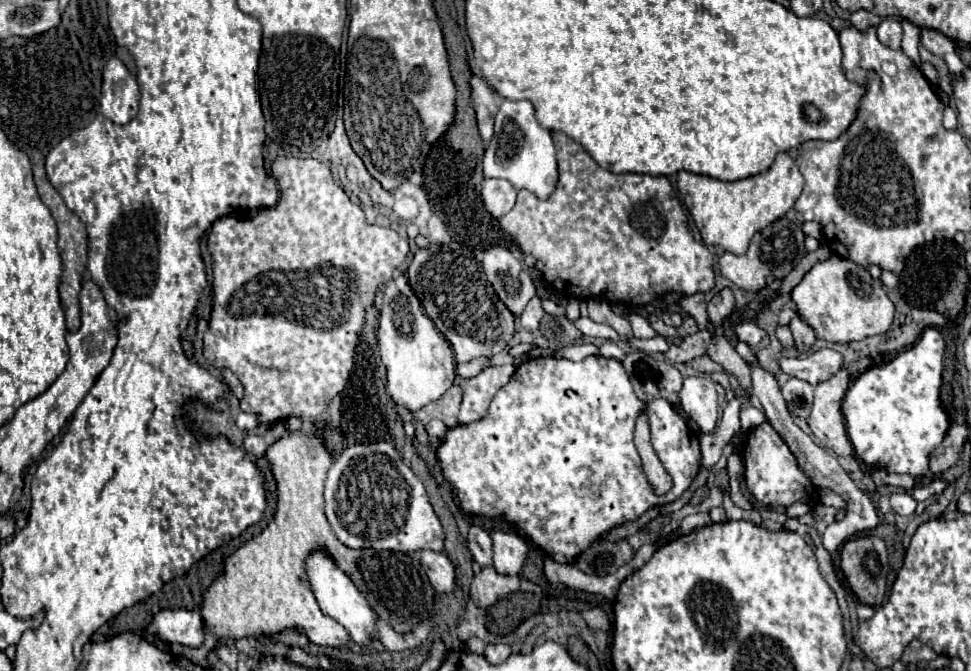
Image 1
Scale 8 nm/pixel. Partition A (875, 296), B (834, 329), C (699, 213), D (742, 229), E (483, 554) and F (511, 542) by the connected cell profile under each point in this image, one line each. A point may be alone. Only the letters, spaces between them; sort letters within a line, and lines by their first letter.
A B
C D
E
F

